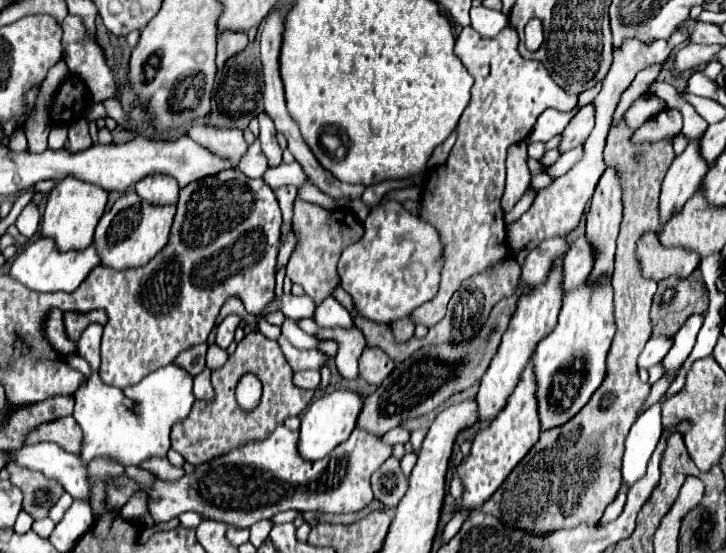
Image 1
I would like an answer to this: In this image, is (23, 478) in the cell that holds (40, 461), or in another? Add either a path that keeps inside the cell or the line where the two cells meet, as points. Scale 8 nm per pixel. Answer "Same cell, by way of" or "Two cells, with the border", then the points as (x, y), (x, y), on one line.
Two cells, with the border (13, 463), (27, 469), (40, 471), (45, 477), (58, 481), (65, 488), (65, 492)

